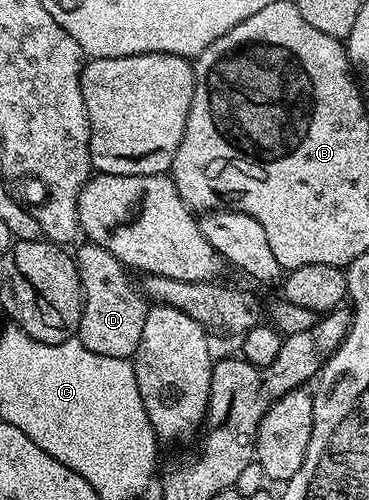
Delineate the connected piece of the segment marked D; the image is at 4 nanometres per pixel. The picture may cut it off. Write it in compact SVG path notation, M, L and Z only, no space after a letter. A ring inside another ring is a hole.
M84 241L79 251L74 251L75 267L79 270L79 281L83 284L83 315L79 325L77 341L89 352L97 352L101 356L113 356L114 358L134 359L141 334L144 331L145 320L149 309L149 302L138 289L131 287L127 279L128 267L123 265L113 252L101 248L96 242Z

